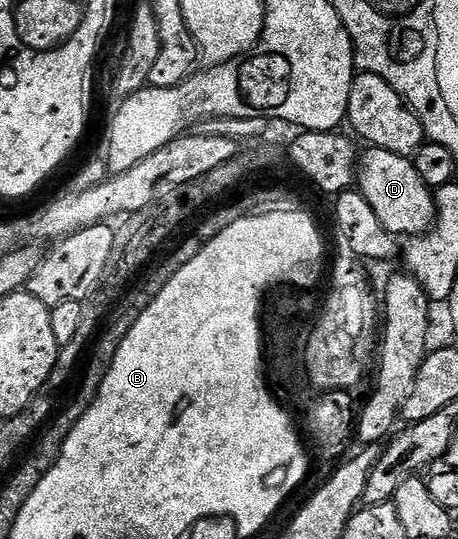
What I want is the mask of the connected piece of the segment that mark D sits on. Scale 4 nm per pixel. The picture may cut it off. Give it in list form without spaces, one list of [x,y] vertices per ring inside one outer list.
[[[375,146],[363,149],[358,164],[356,189],[364,196],[364,200],[368,200],[372,212],[376,212],[380,224],[384,224],[389,234],[426,234],[437,219],[434,190],[428,184],[424,184],[424,179],[421,178],[420,172],[416,172],[413,161],[404,156],[396,156],[396,152],[388,152]]]

